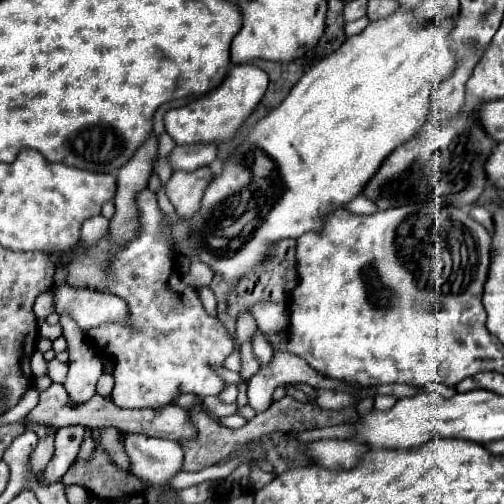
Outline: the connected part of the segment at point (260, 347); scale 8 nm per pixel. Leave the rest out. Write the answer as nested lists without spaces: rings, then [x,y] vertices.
[[[260,332],[254,336],[254,356],[258,358],[258,362],[260,362],[262,368],[268,366],[272,362],[272,356],[274,356],[270,344],[266,344],[266,338]]]

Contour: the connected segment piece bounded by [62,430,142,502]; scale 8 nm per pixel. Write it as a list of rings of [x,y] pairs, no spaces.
[[[98,430],[92,432],[92,438],[96,442],[96,454],[92,460],[82,464],[72,464],[70,472],[62,478],[64,484],[80,484],[88,492],[92,492],[96,498],[102,500],[116,500],[126,494],[138,494],[142,490],[142,484],[132,474],[126,476],[126,472],[118,472],[114,464],[102,456],[102,448],[98,448]]]

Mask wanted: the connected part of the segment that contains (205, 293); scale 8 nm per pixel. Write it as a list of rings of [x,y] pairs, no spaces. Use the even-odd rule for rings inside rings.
[[[200,288],[200,290],[198,290],[198,296],[200,296],[202,304],[204,304],[204,310],[206,310],[210,316],[216,316],[216,298],[214,298],[214,294],[212,294],[208,288]]]

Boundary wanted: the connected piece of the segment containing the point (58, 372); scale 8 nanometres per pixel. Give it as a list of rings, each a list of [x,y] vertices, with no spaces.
[[[56,359],[48,362],[48,376],[55,383],[64,384],[67,373],[68,364],[63,364]]]

